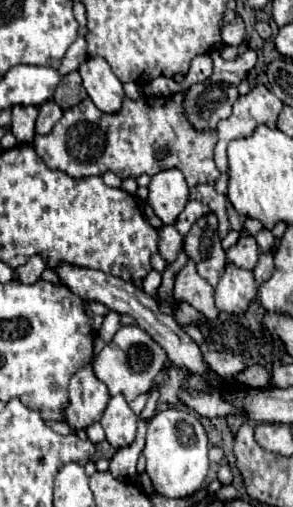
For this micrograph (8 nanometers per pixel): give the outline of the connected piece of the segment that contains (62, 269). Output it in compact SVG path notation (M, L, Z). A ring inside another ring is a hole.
M61 264L57 266L55 270L61 278L61 282L77 296L81 296L83 300L95 300L95 302L101 302L105 304L109 310L113 312L119 312L119 314L129 314L135 318L137 326L141 326L157 344L161 344L161 348L167 352L169 360L191 372L191 374L209 374L209 378L219 378L215 376L209 366L205 366L203 362L203 356L201 356L201 350L199 346L181 330L181 326L175 322L175 318L171 314L163 314L159 310L159 302L151 296L147 296L139 286L131 284L131 282L125 282L121 278L115 278L111 274L103 274L99 270L85 270L85 268L77 268L77 266L69 266L69 264Z

